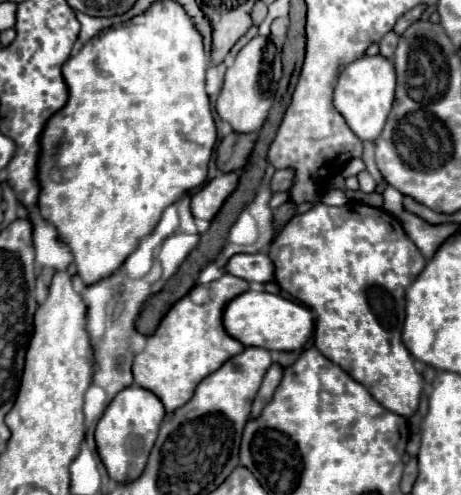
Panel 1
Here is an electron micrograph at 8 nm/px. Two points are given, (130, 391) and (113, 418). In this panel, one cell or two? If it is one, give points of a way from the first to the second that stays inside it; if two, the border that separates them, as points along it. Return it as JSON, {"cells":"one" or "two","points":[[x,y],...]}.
{"cells":"one","points":[[124,417]]}

